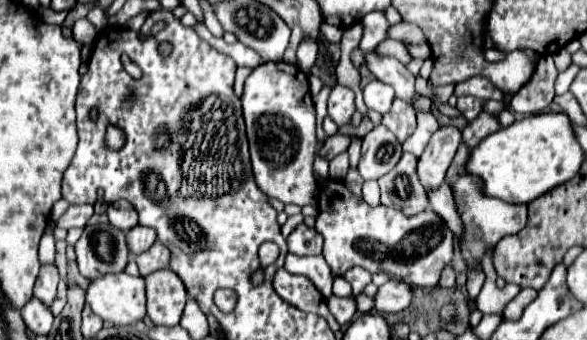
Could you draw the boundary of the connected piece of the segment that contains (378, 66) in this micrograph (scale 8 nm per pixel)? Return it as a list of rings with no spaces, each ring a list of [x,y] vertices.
[[[375,52],[365,54],[367,68],[373,72],[373,76],[389,86],[393,86],[395,96],[403,102],[411,104],[417,112],[431,112],[431,100],[417,94],[415,90],[415,78],[413,74],[395,58],[379,58]]]

